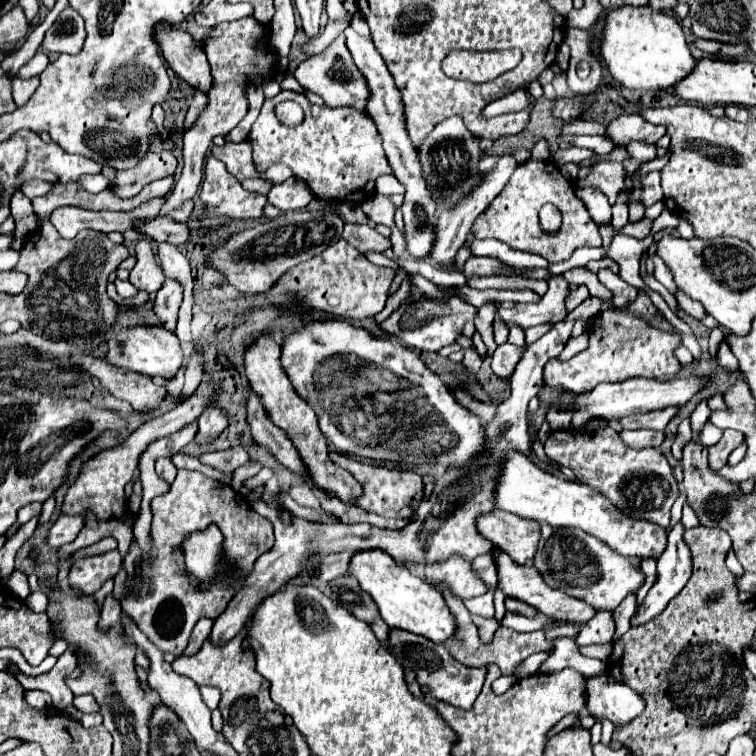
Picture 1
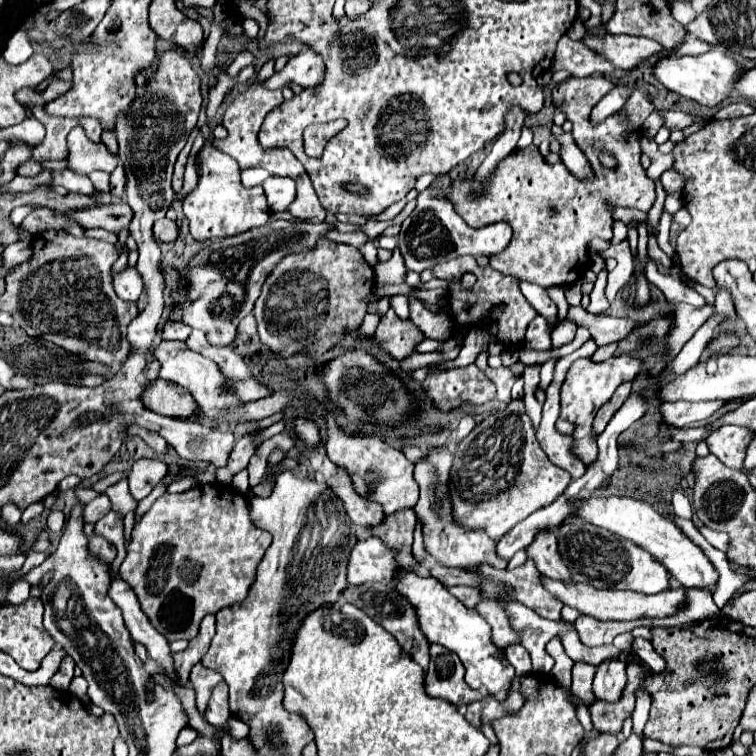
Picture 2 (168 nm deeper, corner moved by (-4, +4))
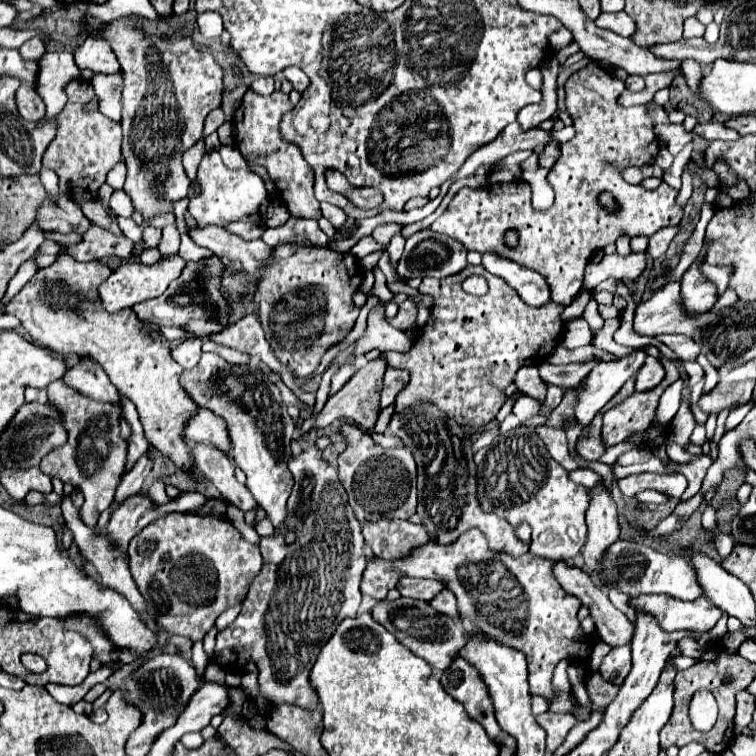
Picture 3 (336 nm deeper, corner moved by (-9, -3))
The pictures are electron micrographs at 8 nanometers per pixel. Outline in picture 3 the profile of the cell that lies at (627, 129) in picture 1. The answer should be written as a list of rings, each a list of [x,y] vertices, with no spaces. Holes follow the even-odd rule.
[[[718,122],[698,124],[696,134],[706,138],[706,140],[738,140],[740,138],[740,134],[736,130],[730,130],[724,124],[718,124]]]

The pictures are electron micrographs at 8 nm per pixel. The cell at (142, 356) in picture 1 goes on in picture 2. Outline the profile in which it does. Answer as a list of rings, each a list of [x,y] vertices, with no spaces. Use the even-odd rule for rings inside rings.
[[[161,339],[155,345],[153,355],[155,355],[155,359],[161,365],[159,377],[185,387],[193,395],[193,399],[197,401],[197,405],[203,409],[205,415],[219,417],[225,407],[237,407],[239,405],[239,401],[233,395],[223,393],[223,375],[219,373],[219,369],[215,367],[215,363],[209,361],[209,359],[205,359],[203,355],[187,349],[187,345],[183,341],[165,341],[165,339]]]

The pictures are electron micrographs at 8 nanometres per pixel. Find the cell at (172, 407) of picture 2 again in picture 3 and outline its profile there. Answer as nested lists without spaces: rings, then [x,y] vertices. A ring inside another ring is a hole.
[[[202,408],[202,412],[190,420],[186,426],[186,438],[200,444],[210,444],[232,458],[232,442],[226,422],[206,408]]]

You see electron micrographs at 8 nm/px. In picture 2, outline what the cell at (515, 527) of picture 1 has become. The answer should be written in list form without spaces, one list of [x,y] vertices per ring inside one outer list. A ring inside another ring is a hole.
[[[551,529],[539,531],[533,543],[525,547],[525,551],[527,551],[527,559],[531,559],[535,567],[547,577],[553,577],[559,581],[571,581],[569,571],[565,569],[565,563],[561,561],[561,555],[557,553],[557,539]]]

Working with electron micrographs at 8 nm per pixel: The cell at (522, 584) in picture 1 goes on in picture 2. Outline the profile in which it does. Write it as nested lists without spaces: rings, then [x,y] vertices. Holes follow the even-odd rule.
[[[541,575],[541,583],[563,605],[569,605],[569,607],[577,609],[581,615],[589,615],[597,621],[631,621],[631,619],[641,619],[641,617],[667,617],[667,615],[673,615],[685,601],[685,591],[681,585],[673,587],[669,591],[663,591],[663,593],[643,595],[643,593],[635,593],[635,591],[615,591],[615,589],[601,591],[601,589],[593,589],[593,585],[553,581],[545,575]]]

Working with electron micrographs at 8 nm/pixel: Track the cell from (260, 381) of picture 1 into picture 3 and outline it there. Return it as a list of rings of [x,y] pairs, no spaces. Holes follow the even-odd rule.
[[[378,520],[366,522],[362,528],[366,544],[374,556],[382,560],[398,560],[410,556],[412,550],[432,542],[424,524],[412,524],[402,520]]]

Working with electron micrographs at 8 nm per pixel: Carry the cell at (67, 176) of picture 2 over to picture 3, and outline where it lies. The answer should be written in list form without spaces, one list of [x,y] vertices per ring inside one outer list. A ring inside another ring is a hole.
[[[42,168],[42,170],[40,170],[40,180],[42,180],[44,188],[46,188],[50,194],[58,194],[58,176],[56,176],[54,170]]]

